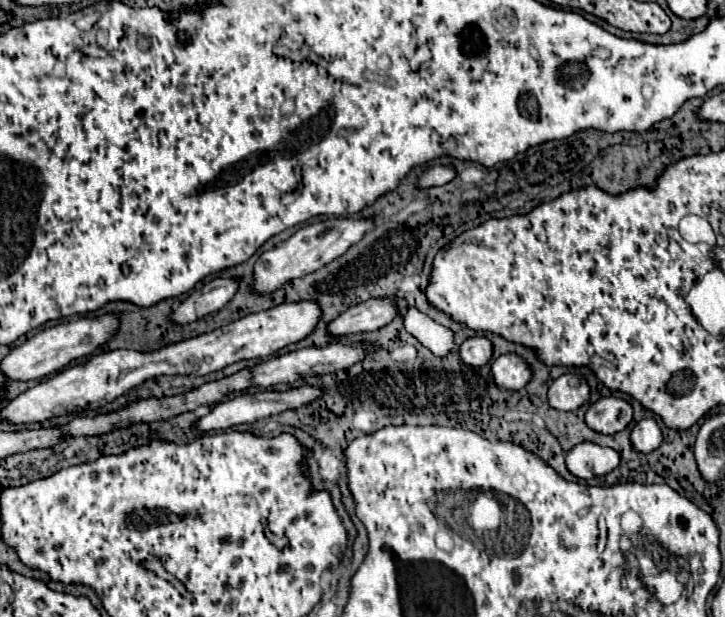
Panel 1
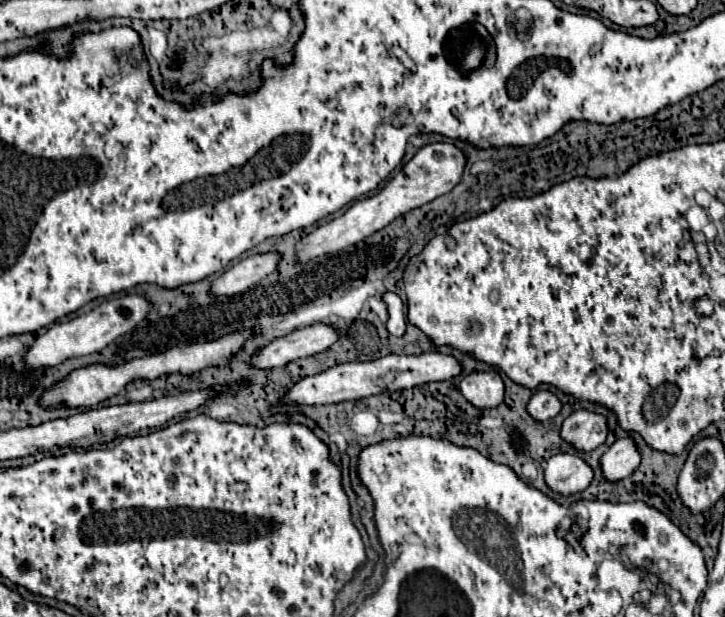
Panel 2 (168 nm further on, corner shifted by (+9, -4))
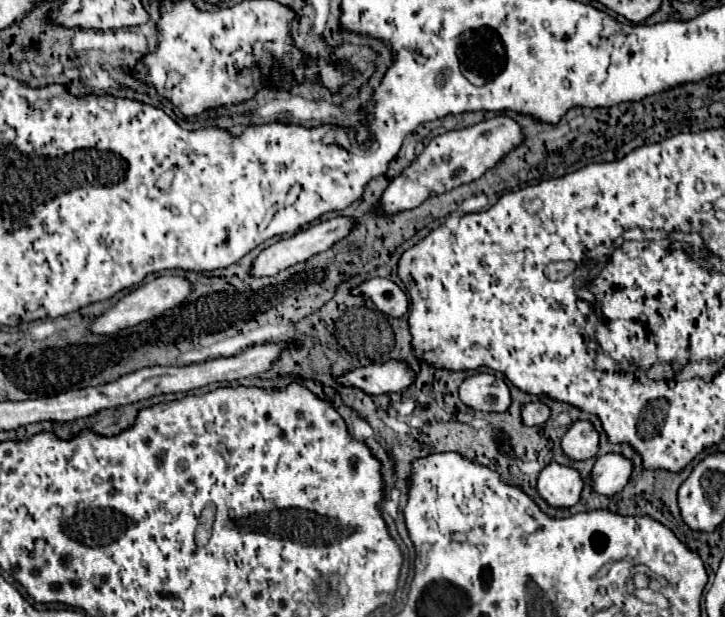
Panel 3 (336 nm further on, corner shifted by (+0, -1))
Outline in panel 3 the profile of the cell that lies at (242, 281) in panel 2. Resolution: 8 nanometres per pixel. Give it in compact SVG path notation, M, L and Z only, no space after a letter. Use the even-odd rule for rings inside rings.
M334 217L334 219L328 219L328 221L322 221L318 225L312 225L308 229L302 229L298 233L294 233L292 237L288 239L280 239L278 243L266 247L258 259L254 261L252 265L252 275L260 275L260 277L266 277L266 275L272 275L272 273L278 273L282 271L282 263L302 263L306 259L310 259L312 255L316 253L322 253L326 249L330 249L334 243L338 243L340 239L344 239L352 229L354 229L356 221L350 219L350 217Z

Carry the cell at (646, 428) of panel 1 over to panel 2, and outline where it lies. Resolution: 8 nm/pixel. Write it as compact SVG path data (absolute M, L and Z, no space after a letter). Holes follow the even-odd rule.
M631 436L619 438L601 458L603 474L611 482L627 478L639 466L639 462L641 462L641 452Z

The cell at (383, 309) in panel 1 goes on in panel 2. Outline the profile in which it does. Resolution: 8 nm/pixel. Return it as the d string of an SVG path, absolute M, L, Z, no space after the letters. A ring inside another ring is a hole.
M313 324L307 328L299 328L283 338L277 338L253 358L253 364L257 368L285 366L287 362L319 354L337 340L339 340L339 330L333 324Z

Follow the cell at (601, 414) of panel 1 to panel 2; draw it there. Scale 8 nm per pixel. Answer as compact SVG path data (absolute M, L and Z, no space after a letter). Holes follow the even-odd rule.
M577 410L565 418L561 436L579 452L595 450L607 438L607 418L597 412Z

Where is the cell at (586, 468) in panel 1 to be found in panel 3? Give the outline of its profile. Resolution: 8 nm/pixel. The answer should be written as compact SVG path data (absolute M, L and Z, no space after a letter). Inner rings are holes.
M558 463L546 465L536 481L538 495L554 509L572 507L580 499L582 477L572 467L562 467Z

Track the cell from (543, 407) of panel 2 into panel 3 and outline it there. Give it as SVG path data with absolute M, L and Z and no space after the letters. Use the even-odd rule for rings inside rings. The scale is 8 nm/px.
M534 401L534 403L528 403L522 407L522 423L528 427L544 425L548 421L548 417L550 417L550 409L540 401Z

